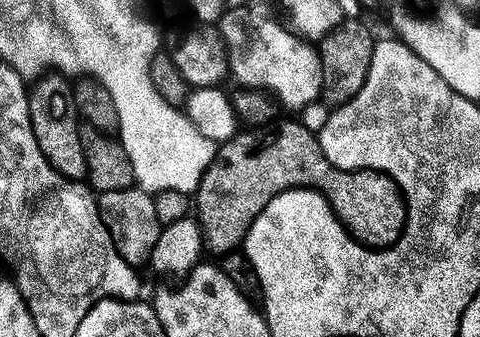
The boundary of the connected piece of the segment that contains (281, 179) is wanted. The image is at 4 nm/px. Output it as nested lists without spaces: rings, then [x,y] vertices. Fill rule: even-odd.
[[[274,118],[261,128],[250,128],[248,130],[238,131],[237,135],[233,136],[230,140],[224,141],[224,143],[218,147],[217,153],[213,156],[213,160],[207,166],[207,170],[201,175],[201,181],[195,193],[195,219],[197,225],[201,227],[202,245],[204,245],[208,251],[210,248],[213,252],[221,252],[220,254],[228,254],[234,251],[234,249],[238,247],[237,243],[239,243],[241,239],[246,239],[246,237],[249,236],[251,222],[255,222],[255,218],[267,206],[267,202],[271,202],[271,198],[275,198],[280,192],[286,192],[289,188],[299,187],[312,190],[314,193],[324,196],[325,201],[333,208],[333,212],[339,218],[339,222],[344,228],[348,229],[349,235],[368,248],[374,250],[388,248],[389,245],[395,243],[402,232],[405,231],[405,197],[401,194],[400,184],[394,182],[386,172],[376,172],[374,168],[340,168],[339,166],[335,166],[323,154],[321,144],[317,140],[316,135],[311,130],[307,130],[306,127],[301,126],[297,118],[291,118],[291,120]]]

